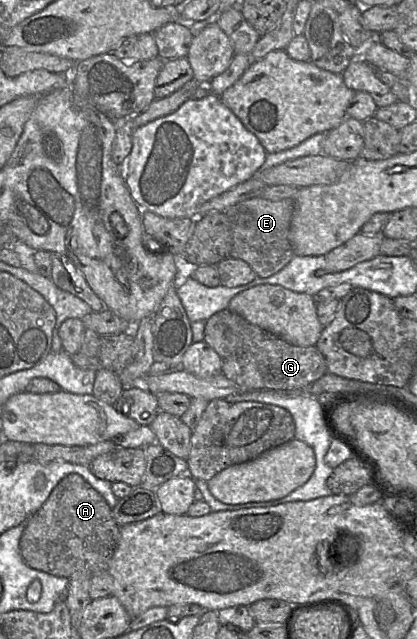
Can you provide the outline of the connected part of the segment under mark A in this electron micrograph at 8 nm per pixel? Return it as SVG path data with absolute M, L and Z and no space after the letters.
M69 474L24 524L19 542L23 562L57 577L92 577L107 570L120 537L120 526L104 497L79 474Z

